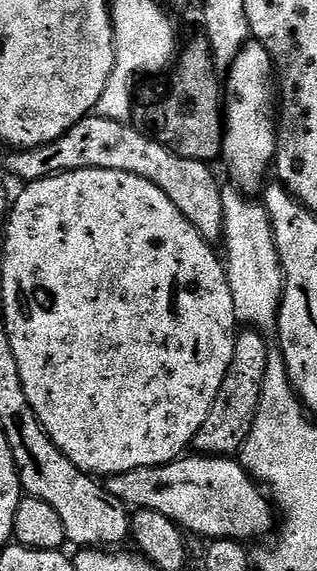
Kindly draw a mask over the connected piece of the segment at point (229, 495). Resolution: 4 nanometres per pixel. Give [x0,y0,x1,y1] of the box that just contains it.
[106,456,273,544]

